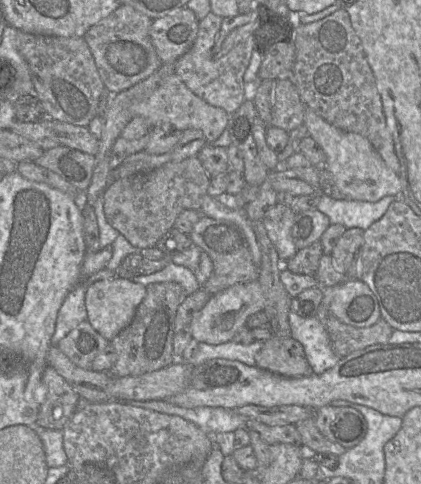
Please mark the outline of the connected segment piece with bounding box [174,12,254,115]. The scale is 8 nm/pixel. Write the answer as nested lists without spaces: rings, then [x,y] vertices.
[[[210,12],[199,21],[197,37],[192,47],[175,61],[174,71],[191,92],[210,105],[220,107],[231,115],[246,100],[243,77],[254,49],[254,38],[251,34],[243,38],[226,55],[218,59],[213,58],[211,50],[215,44],[222,20],[223,18]]]

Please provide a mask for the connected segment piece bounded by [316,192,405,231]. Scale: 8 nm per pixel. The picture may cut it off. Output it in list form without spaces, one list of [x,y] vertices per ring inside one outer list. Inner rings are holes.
[[[403,193],[385,196],[377,202],[336,200],[322,194],[316,209],[325,214],[332,225],[340,224],[347,229],[360,228],[365,231],[386,213],[389,205],[395,200],[405,202]]]

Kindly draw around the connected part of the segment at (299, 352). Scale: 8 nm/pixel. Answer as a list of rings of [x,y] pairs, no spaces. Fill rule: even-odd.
[[[271,336],[256,354],[256,366],[284,377],[296,378],[313,374],[304,348],[290,337]]]

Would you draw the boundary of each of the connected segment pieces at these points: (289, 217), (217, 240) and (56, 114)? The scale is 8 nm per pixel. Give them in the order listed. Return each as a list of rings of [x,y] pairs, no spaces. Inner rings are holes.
[[[277,203],[263,218],[267,235],[282,262],[291,259],[298,251],[291,234],[295,215],[290,207]]]
[[[201,216],[189,234],[194,245],[208,254],[213,264],[213,271],[201,286],[210,295],[214,295],[235,284],[258,280],[259,266],[252,259],[246,237],[241,228],[228,220],[212,219]]]
[[[17,30],[17,49],[29,66],[47,118],[87,127],[98,115],[101,98],[108,93],[84,37],[46,36]]]

